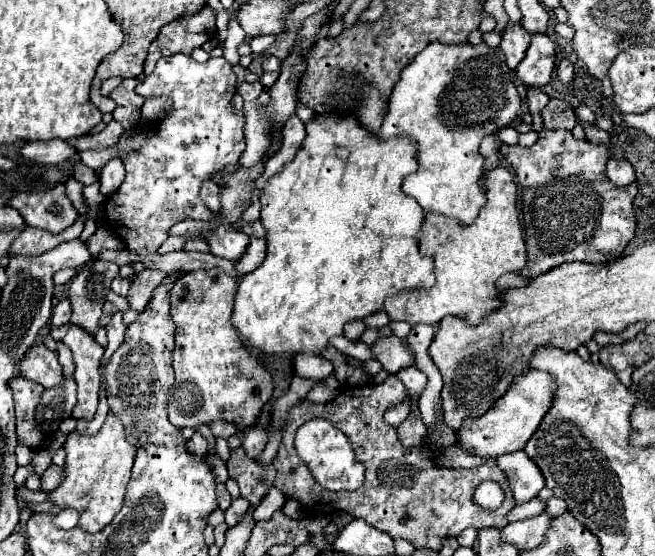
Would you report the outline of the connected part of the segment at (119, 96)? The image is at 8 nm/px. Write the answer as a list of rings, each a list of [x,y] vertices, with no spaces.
[[[126,78],[118,88],[110,92],[110,98],[116,102],[114,120],[118,120],[124,128],[136,128],[140,124],[140,108],[142,108],[142,96],[134,92],[137,86],[136,78]]]

